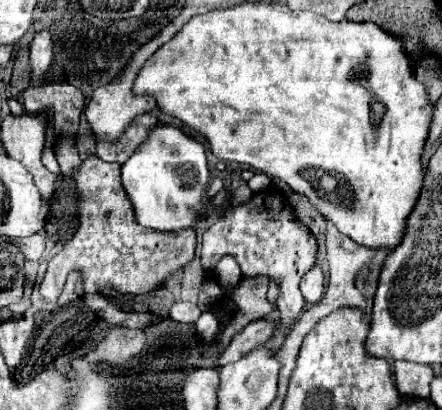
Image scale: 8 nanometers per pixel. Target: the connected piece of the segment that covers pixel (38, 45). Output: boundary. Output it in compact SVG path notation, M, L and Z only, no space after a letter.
M50 30L36 32L30 44L30 62L32 62L32 86L40 86L44 82L44 72L52 62L52 48L54 40Z

